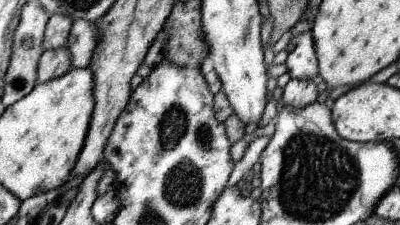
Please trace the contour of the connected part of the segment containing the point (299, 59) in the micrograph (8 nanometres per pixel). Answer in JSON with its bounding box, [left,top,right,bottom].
[285,31,320,81]

